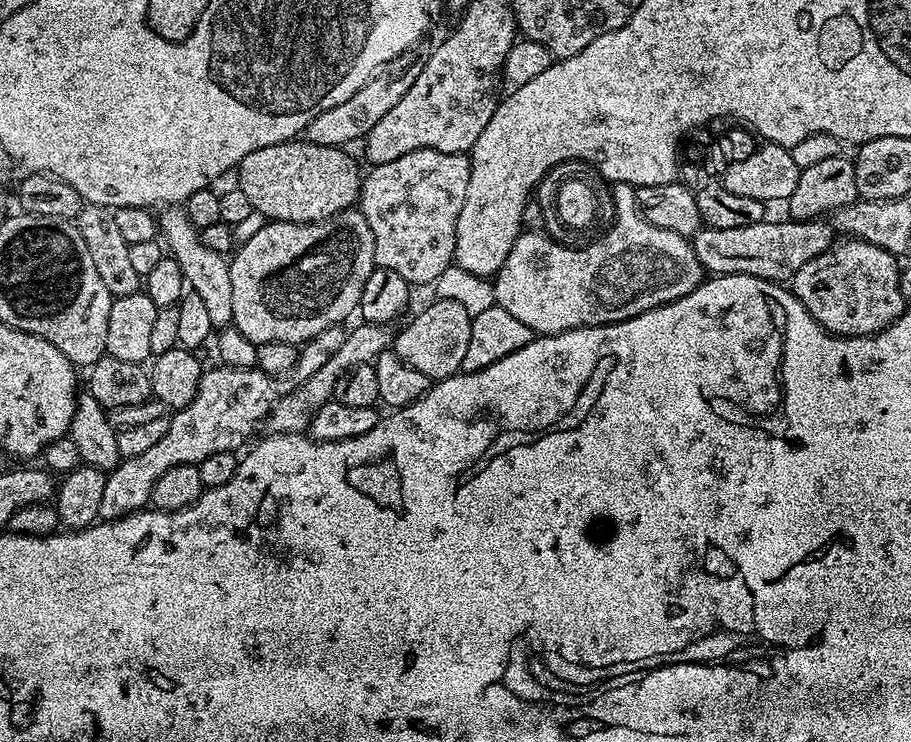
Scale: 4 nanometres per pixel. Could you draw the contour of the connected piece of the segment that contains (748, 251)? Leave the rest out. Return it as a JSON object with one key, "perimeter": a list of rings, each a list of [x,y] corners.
{"perimeter":[[[765,218],[760,224],[734,226],[734,230],[718,230],[704,226],[691,237],[690,243],[705,273],[726,276],[746,274],[773,282],[788,282],[795,272],[802,270],[802,266],[810,262],[810,258],[818,258],[818,254],[832,247],[834,229],[831,223],[820,218],[783,219],[775,224],[772,218]]]}

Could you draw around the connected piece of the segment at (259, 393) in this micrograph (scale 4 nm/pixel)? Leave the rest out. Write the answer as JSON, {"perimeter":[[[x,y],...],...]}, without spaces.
{"perimeter":[[[215,367],[201,375],[192,401],[184,408],[173,411],[170,430],[166,430],[166,434],[162,434],[154,446],[150,446],[143,454],[123,457],[118,467],[107,473],[100,520],[120,520],[131,512],[147,509],[154,482],[158,482],[158,478],[162,478],[170,466],[199,466],[202,458],[210,454],[243,449],[253,439],[252,431],[267,421],[274,405],[290,390],[287,379],[267,376],[257,367]]]}

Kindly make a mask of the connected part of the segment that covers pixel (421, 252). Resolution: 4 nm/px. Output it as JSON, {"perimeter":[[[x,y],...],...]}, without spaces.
{"perimeter":[[[427,148],[426,150],[414,150],[410,154],[402,154],[402,158],[394,158],[394,162],[378,164],[367,169],[366,175],[363,177],[360,185],[358,210],[366,218],[366,222],[370,222],[370,231],[374,234],[374,258],[379,267],[385,268],[386,270],[394,270],[395,273],[402,274],[402,278],[406,278],[406,282],[410,286],[416,286],[416,284],[432,286],[439,275],[447,267],[454,264],[454,257],[458,247],[458,241],[456,241],[456,223],[459,222],[460,215],[464,212],[464,203],[469,203],[470,200],[466,186],[470,183],[471,165],[471,159],[465,153],[442,154],[438,150],[430,150]]]}

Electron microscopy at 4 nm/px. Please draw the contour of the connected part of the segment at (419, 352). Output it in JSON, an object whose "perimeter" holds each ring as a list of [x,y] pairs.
{"perimeter":[[[433,299],[404,329],[394,336],[394,351],[397,358],[406,366],[414,366],[422,374],[426,374],[433,382],[445,380],[460,371],[462,358],[470,343],[470,326],[472,316],[466,312],[459,302]]]}

